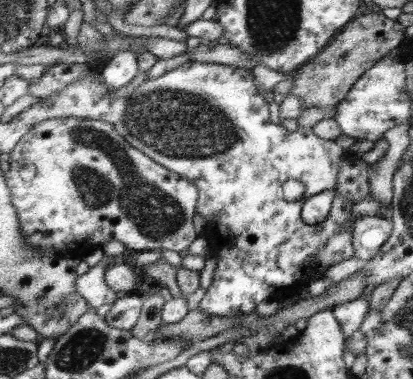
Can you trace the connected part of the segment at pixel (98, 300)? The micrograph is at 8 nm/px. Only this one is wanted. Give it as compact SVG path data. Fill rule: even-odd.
M104 256L86 274L76 279L76 292L84 298L92 308L100 308L102 304L112 304L118 294L106 285L106 267L116 256Z

